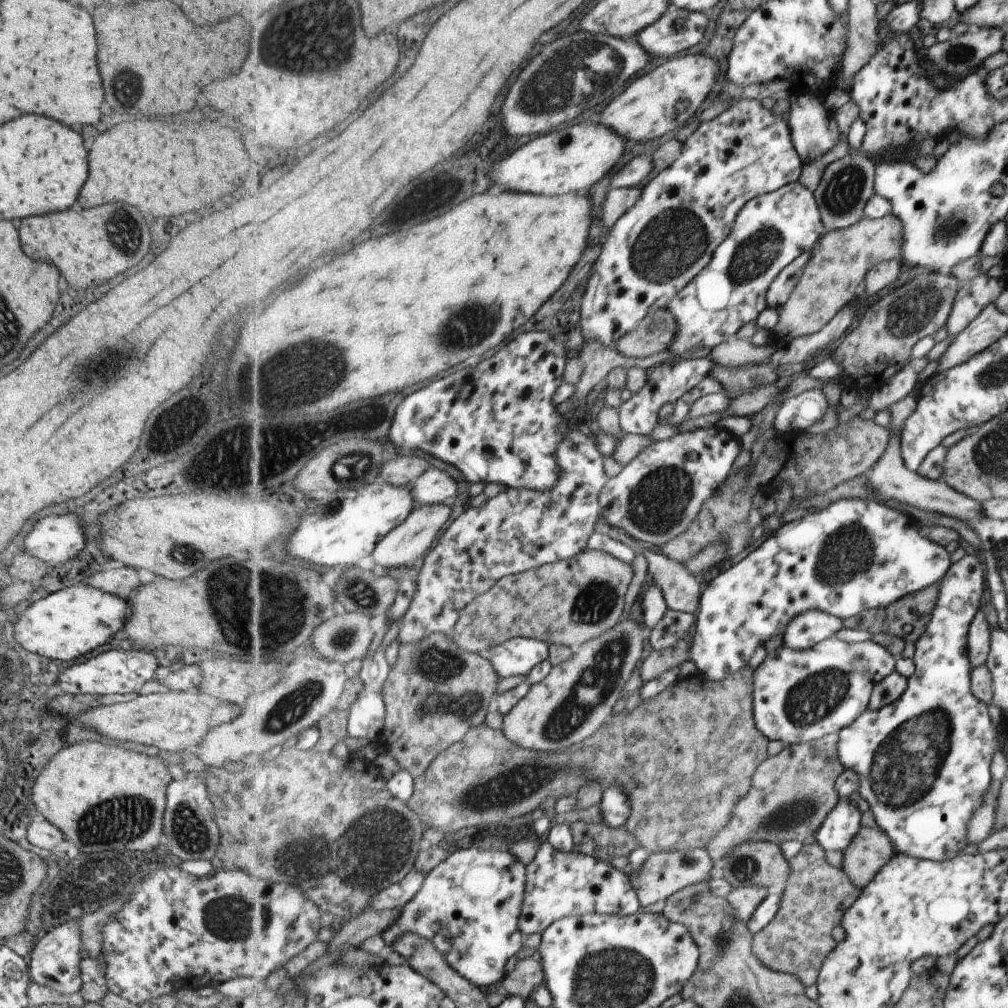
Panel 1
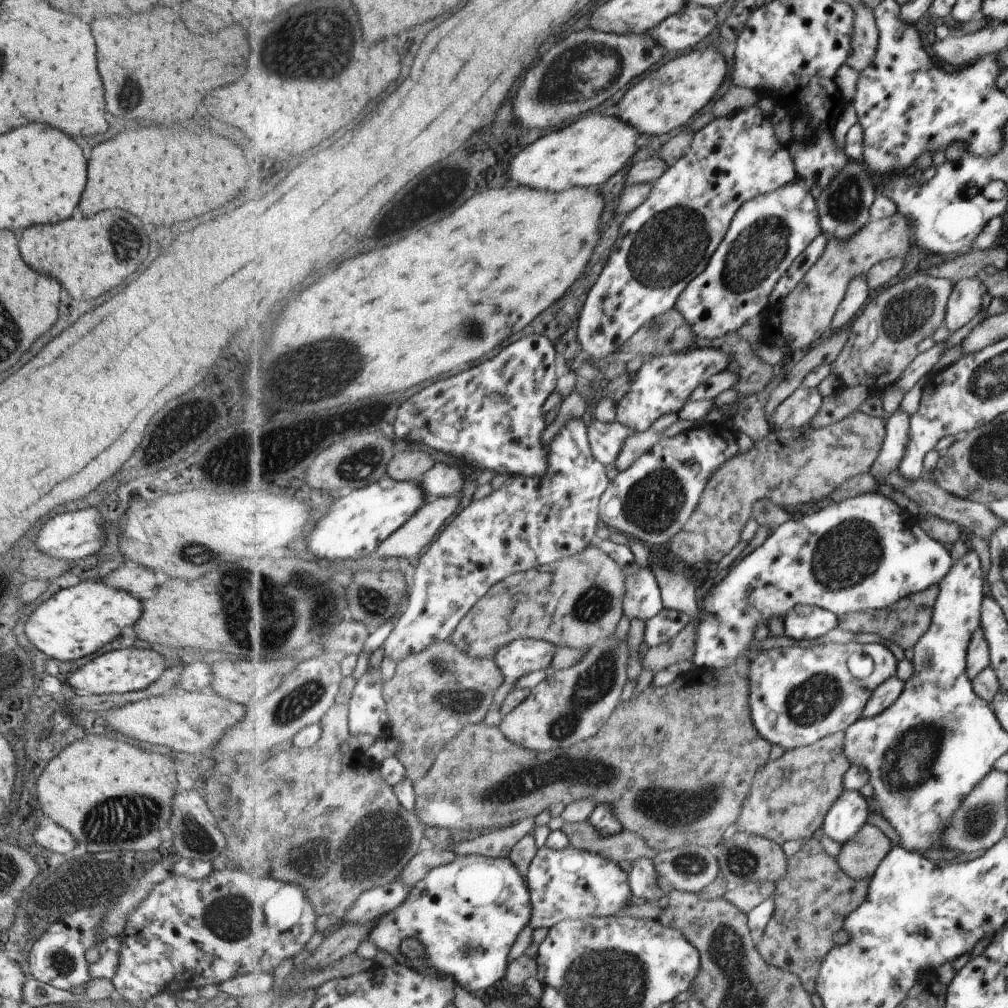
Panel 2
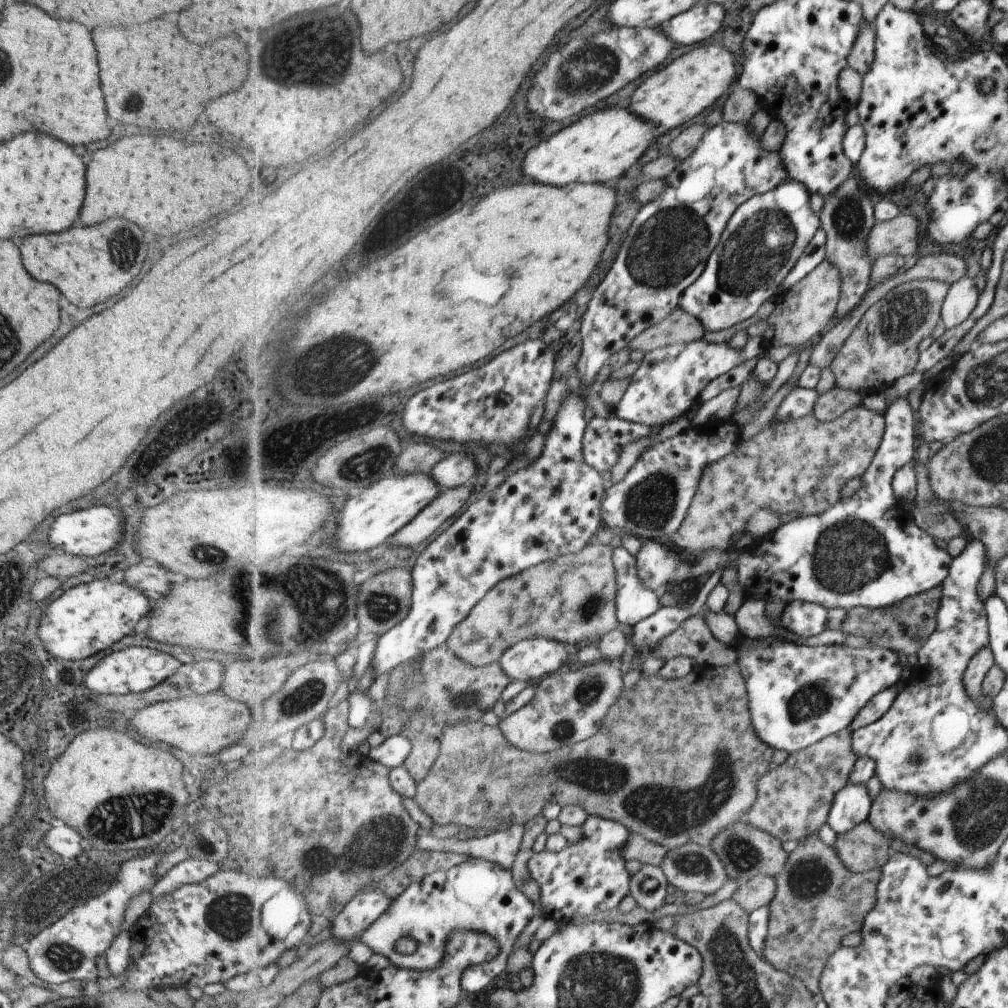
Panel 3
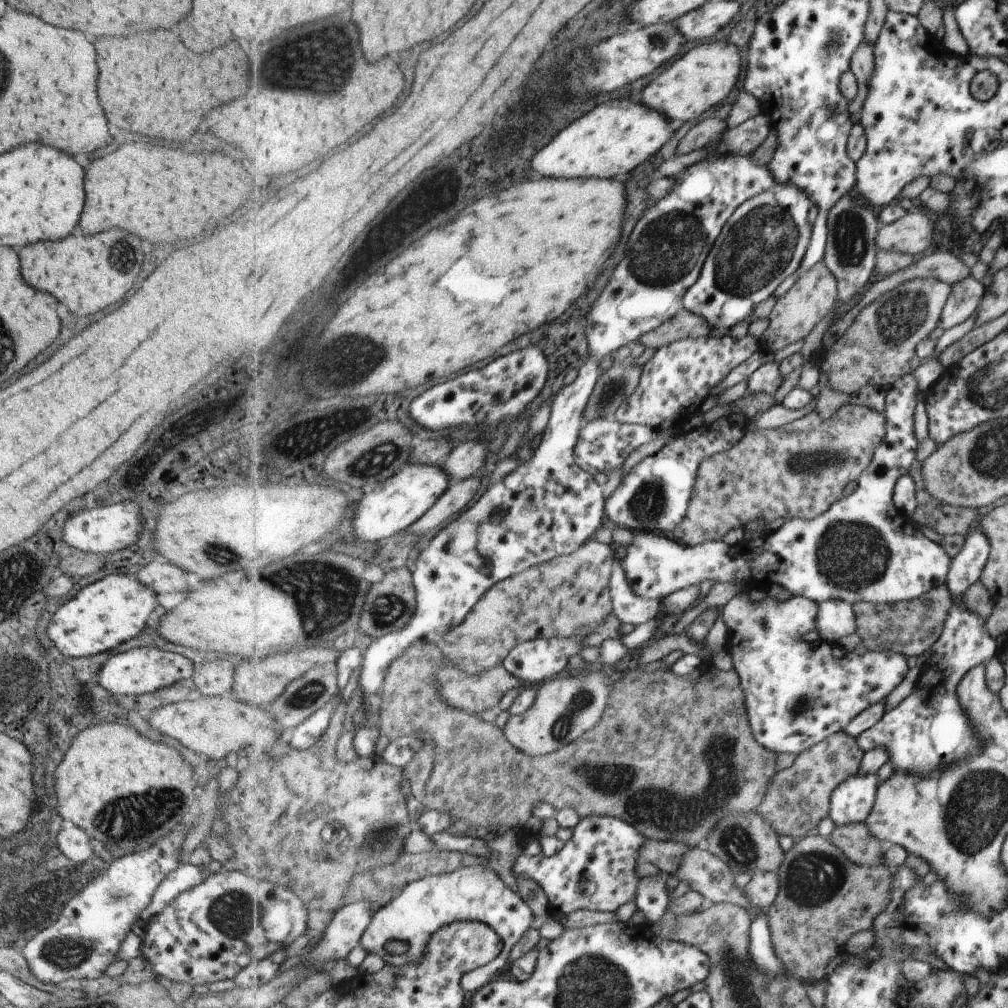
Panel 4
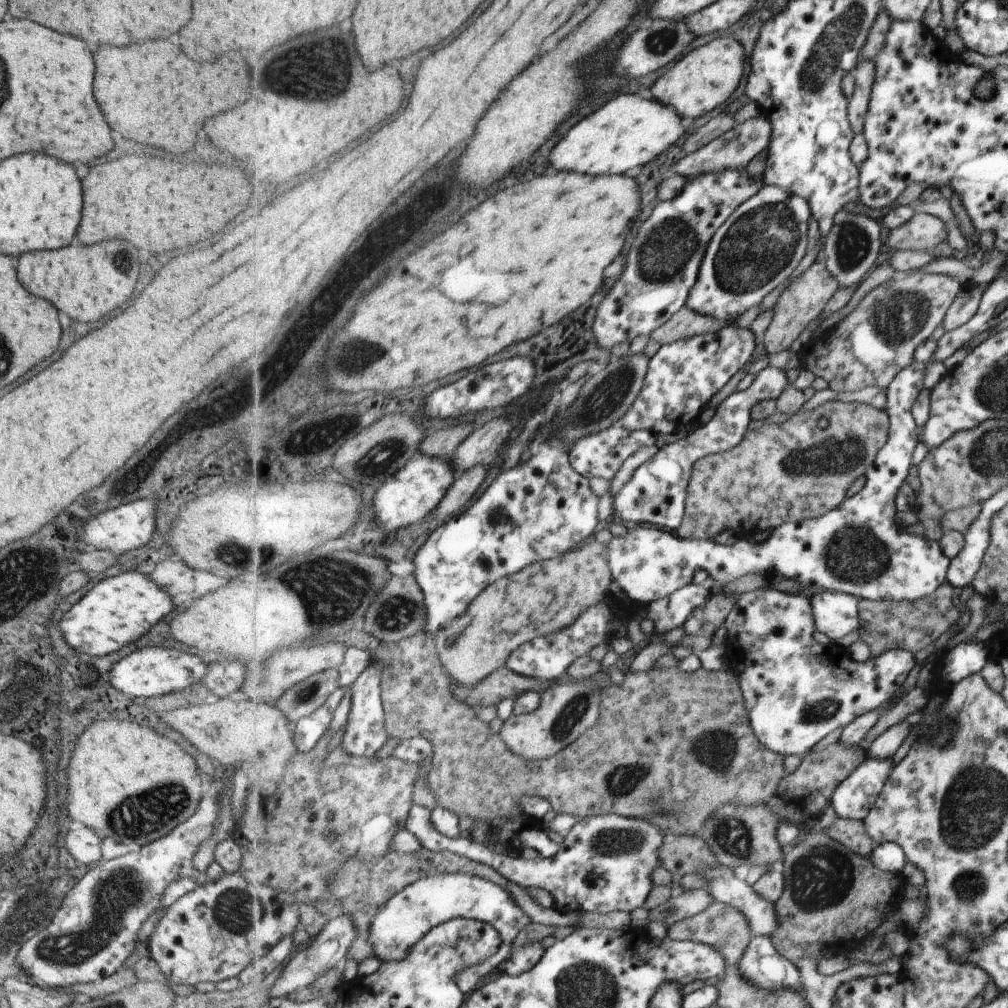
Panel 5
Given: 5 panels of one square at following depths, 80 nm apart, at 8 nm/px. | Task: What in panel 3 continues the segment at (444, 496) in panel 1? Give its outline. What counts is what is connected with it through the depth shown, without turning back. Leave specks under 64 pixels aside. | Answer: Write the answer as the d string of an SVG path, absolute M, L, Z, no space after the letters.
M454 452L447 455L430 472L442 490L470 486L480 469L475 464L474 455L469 452Z

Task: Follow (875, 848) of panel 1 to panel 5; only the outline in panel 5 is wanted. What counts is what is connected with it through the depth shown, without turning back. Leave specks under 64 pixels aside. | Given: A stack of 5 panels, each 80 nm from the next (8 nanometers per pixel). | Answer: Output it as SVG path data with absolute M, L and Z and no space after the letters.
M837 818L833 821L833 825L826 830L826 834L831 839L851 848L855 854L871 858L873 850L877 848L878 843L871 840L871 836L867 834L865 822L857 819L847 820Z

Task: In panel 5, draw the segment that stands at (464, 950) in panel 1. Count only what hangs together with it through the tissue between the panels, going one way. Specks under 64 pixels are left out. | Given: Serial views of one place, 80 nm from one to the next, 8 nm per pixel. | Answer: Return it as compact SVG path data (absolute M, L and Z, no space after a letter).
M462 872L439 873L423 878L407 886L407 889L399 892L378 911L371 924L369 940L371 940L371 944L374 944L376 958L381 962L401 962L411 954L411 950L427 934L430 934L432 929L457 918L475 919L491 924L499 932L502 941L499 952L493 958L483 964L477 964L457 976L455 982L467 996L467 992L474 993L482 986L482 978L489 976L491 972L497 970L499 964L509 960L511 951L514 950L515 940L531 924L529 916L517 906L514 896L511 896L498 883L475 876L475 874Z

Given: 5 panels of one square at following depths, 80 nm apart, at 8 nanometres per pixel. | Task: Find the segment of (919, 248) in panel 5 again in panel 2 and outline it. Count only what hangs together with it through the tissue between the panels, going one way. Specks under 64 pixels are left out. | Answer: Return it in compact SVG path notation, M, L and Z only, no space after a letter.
M898 212L895 216L886 218L885 220L872 220L865 229L860 230L859 234L856 234L852 239L848 239L847 241L830 237L823 256L817 261L815 266L811 267L811 270L808 270L799 286L793 292L790 292L785 300L781 300L776 306L769 308L765 319L767 329L764 332L763 343L768 346L782 347L783 340L787 338L785 346L789 348L789 355L791 357L796 357L800 353L809 350L820 338L823 338L831 331L835 313L838 312L839 305L842 304L847 292L849 292L850 282L855 277L868 274L881 261L907 256L914 243L911 242L911 234L913 233L914 228L911 227L910 219Z

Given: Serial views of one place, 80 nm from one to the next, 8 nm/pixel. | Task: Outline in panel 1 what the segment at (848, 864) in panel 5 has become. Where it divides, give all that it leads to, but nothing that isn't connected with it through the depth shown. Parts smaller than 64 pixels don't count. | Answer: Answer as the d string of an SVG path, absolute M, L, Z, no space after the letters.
M815 839L804 842L801 852L790 861L791 874L782 892L781 908L777 916L761 932L753 935L754 953L765 965L776 971L796 974L807 987L818 984L823 963L838 945L838 942L833 940L831 932L837 926L841 926L843 917L863 892L863 887L855 884L843 868L835 867L827 862L825 851L823 845Z

